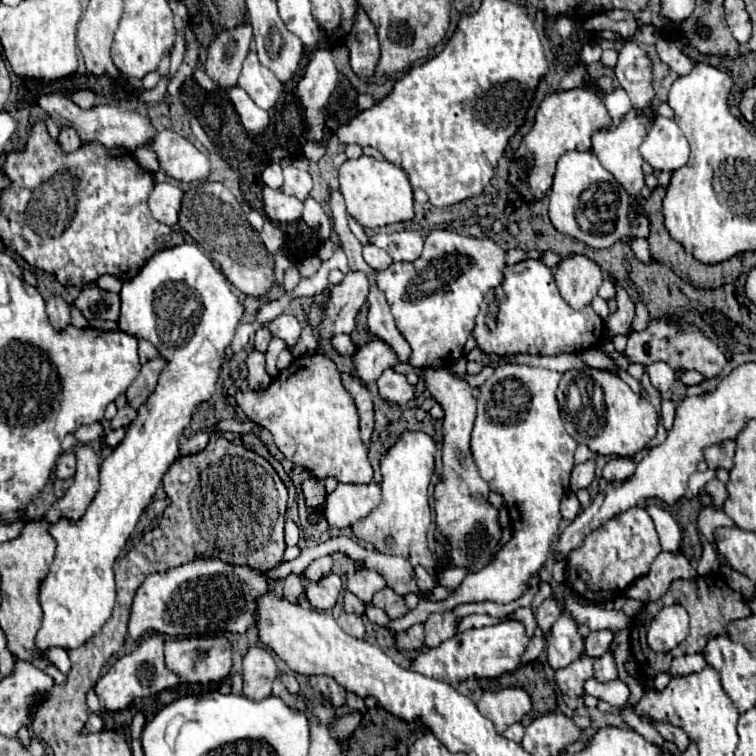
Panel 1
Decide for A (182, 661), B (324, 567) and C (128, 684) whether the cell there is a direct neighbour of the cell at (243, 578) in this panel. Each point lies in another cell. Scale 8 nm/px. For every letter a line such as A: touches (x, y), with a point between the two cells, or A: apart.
A: touches (195, 636)
B: apart
C: touches (157, 632)

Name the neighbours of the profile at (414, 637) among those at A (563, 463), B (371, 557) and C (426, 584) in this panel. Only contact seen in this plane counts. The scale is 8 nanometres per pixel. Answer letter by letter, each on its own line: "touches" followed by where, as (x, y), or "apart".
A: touches (408, 627)
B: apart
C: apart

